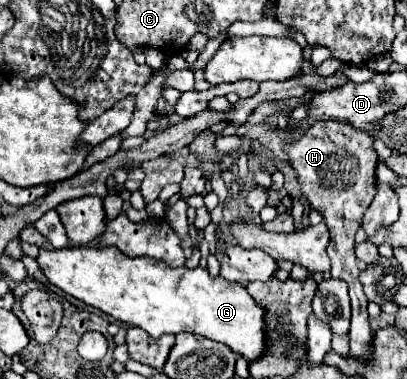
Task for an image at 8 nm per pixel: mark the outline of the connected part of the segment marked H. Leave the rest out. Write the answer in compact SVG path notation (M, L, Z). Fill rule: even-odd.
M316 120L304 136L298 140L290 140L286 144L286 154L292 160L292 168L298 174L298 182L302 186L302 194L308 204L324 216L324 224L330 230L328 256L334 278L342 278L348 284L352 298L352 322L350 322L350 354L356 358L366 358L368 344L372 342L372 328L368 324L366 312L366 296L362 292L362 284L358 282L358 266L354 254L354 234L362 222L364 210L368 210L374 194L376 194L376 164L378 154L372 148L372 138L346 122L336 120Z

